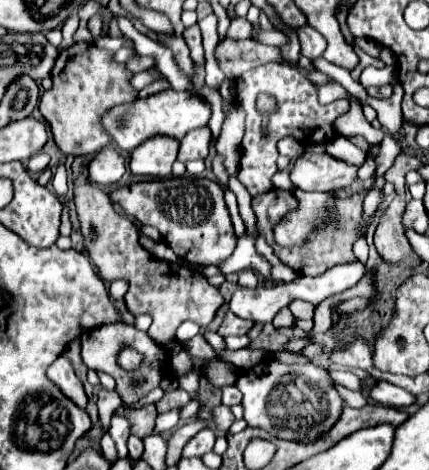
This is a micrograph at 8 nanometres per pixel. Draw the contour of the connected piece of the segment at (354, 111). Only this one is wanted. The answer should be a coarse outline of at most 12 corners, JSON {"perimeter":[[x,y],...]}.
{"perimeter":[[351,101],[339,117],[339,135],[363,135],[371,145],[385,137],[363,115],[361,105]]}

